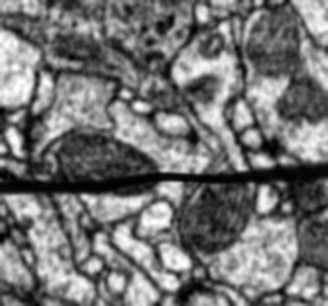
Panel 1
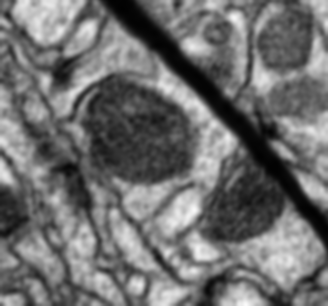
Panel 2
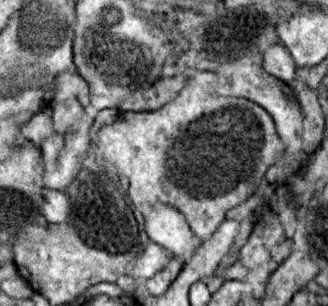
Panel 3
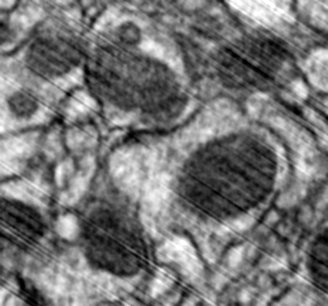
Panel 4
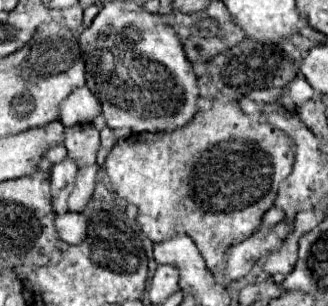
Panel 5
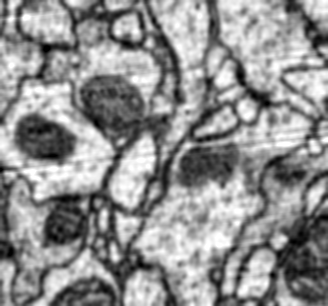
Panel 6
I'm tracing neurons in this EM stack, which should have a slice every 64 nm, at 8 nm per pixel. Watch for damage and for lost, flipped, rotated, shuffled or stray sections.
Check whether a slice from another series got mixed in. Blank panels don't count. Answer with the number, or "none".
6

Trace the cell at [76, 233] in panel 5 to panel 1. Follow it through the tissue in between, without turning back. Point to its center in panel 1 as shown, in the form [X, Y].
[266, 200]

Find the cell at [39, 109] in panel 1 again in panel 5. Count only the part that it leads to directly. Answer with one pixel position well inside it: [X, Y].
[300, 91]

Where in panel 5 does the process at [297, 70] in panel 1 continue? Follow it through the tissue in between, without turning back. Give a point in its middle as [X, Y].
[24, 91]

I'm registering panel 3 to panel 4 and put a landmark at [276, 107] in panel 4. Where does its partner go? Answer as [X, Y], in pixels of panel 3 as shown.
[263, 80]

